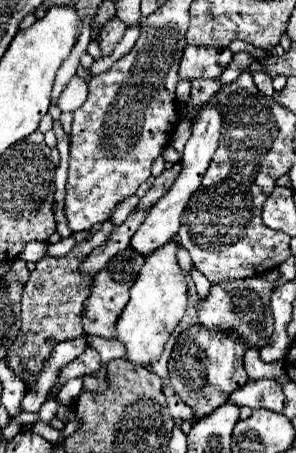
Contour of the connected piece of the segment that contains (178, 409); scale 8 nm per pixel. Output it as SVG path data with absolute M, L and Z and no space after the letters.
M175 394L175 396L171 396L171 398L167 398L167 406L169 406L171 416L173 416L173 418L177 418L177 420L193 420L193 418L195 418L193 408L191 408L191 406L187 406L187 404L183 404L183 402L179 400L179 396L177 396L177 394Z

